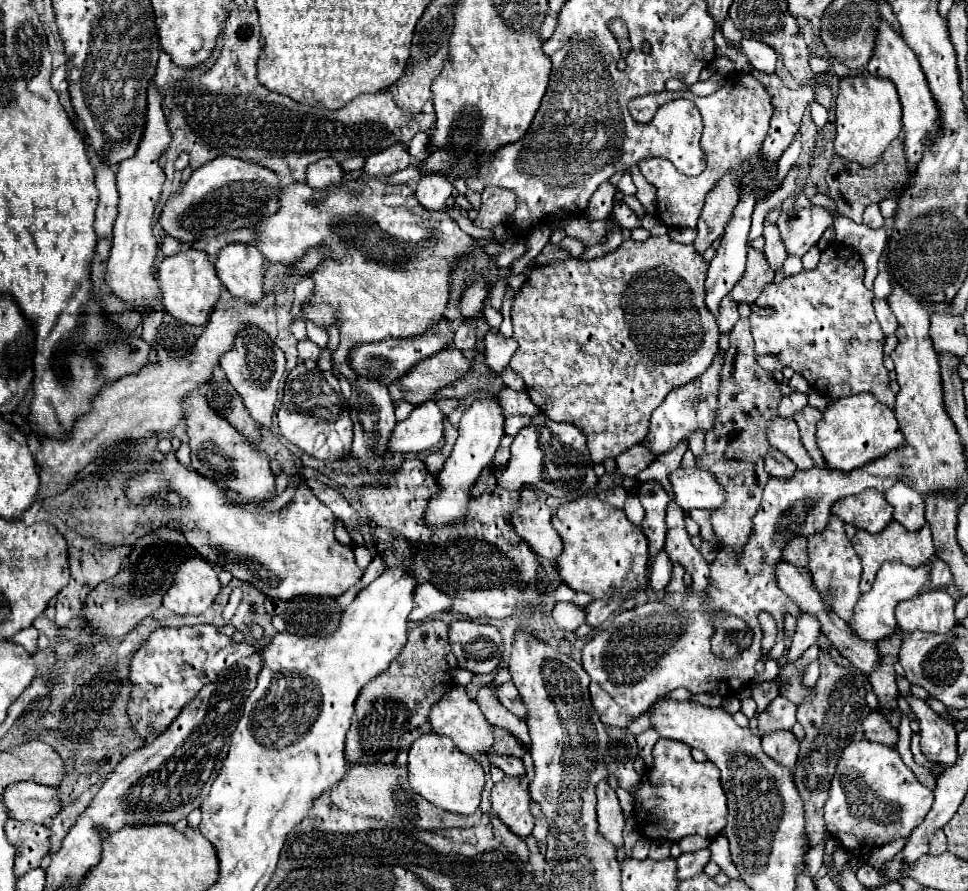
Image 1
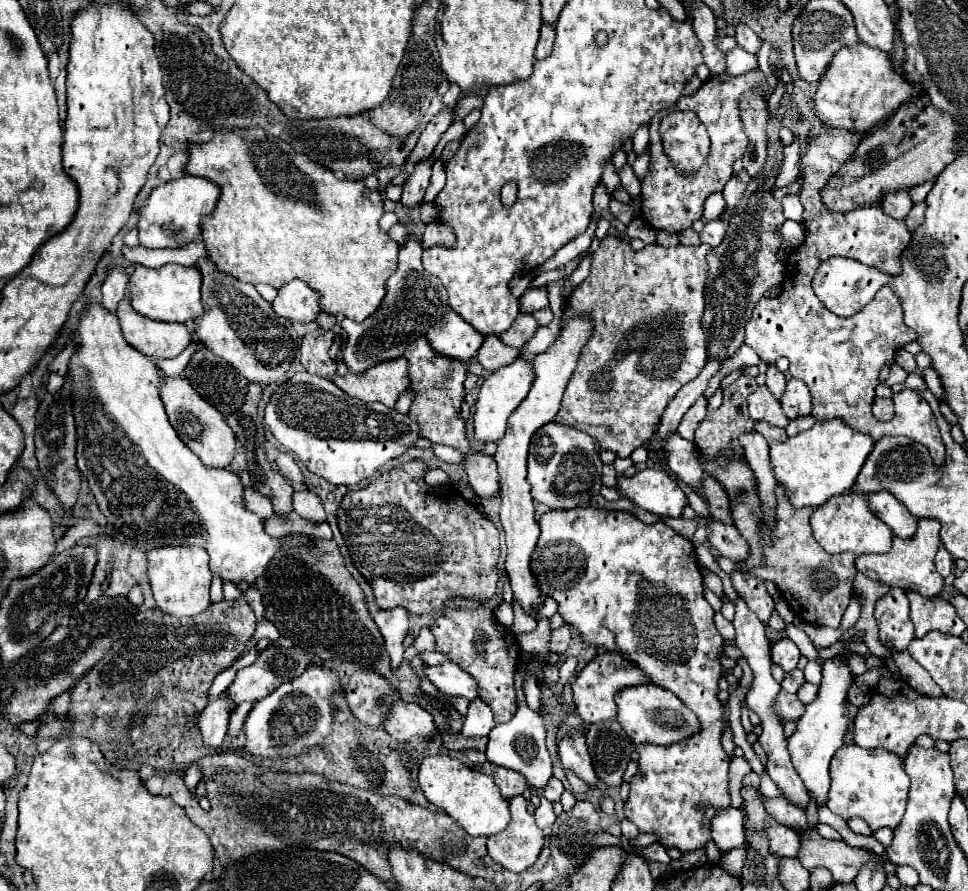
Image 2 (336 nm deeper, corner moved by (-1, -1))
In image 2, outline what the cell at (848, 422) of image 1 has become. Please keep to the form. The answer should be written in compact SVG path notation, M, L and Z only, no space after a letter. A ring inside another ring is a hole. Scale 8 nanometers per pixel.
M833 419L827 423L815 423L811 429L789 437L785 443L769 443L769 461L775 479L789 495L789 503L797 509L819 507L835 495L851 491L855 479L873 449L869 435L851 431L843 421Z

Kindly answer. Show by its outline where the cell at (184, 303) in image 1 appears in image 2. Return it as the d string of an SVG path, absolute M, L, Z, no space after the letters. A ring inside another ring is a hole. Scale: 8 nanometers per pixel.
M135 265L135 271L129 277L129 301L137 313L149 319L177 323L191 321L203 313L199 269L183 265L163 265L159 269L149 269Z

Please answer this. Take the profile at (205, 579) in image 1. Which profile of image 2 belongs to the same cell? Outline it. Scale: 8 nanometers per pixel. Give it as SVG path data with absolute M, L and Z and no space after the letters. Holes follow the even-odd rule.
M159 547L147 553L147 575L157 601L157 607L175 617L189 617L205 611L209 607L209 587L211 587L211 569L209 555L203 547Z

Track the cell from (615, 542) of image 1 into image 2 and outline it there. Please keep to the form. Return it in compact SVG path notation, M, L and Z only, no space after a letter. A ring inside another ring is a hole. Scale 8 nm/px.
M595 507L547 511L539 519L539 529L541 535L531 555L531 571L541 593L557 601L557 611L563 621L571 625L587 645L621 653L627 661L639 667L651 683L675 693L701 721L701 731L679 743L667 747L641 743L635 747L639 753L639 769L645 775L641 777L637 773L631 781L625 817L633 821L639 831L657 833L665 847L677 847L683 853L705 847L711 835L707 827L701 825L703 813L697 811L697 805L709 803L719 809L729 807L731 803L727 791L729 759L721 747L727 717L723 715L723 705L717 699L719 679L725 677L729 669L719 661L723 655L723 637L713 623L715 611L705 599L703 577L697 569L693 543L677 535L677 531L663 521L643 525L629 511L605 511Z

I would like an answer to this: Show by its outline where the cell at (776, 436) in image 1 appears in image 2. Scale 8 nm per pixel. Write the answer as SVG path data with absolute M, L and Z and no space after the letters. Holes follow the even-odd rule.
M761 385L753 395L749 395L749 413L755 421L765 421L775 427L787 427L789 419L783 415L779 401L773 397L773 393Z

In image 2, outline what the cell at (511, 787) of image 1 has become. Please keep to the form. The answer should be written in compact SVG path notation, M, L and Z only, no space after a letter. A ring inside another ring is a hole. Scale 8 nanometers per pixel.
M523 795L513 797L509 805L511 821L503 833L487 839L487 853L501 867L513 873L521 873L537 861L545 837L543 831L537 827L535 817L529 813Z

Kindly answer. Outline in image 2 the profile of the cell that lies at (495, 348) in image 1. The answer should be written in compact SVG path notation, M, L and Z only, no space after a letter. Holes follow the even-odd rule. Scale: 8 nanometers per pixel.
M541 285L537 289L531 289L527 291L521 299L519 299L519 305L521 305L521 313L533 313L533 309L543 309L549 305L549 299L547 299L547 285Z

